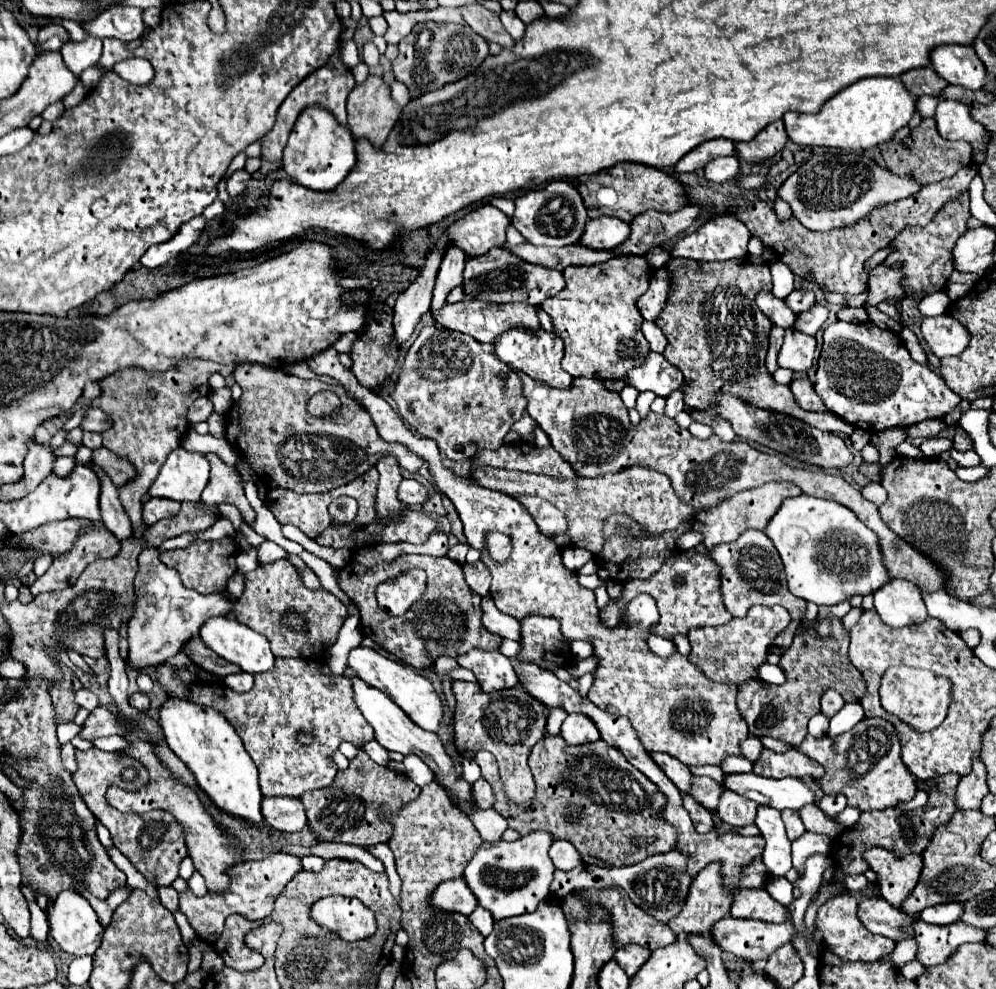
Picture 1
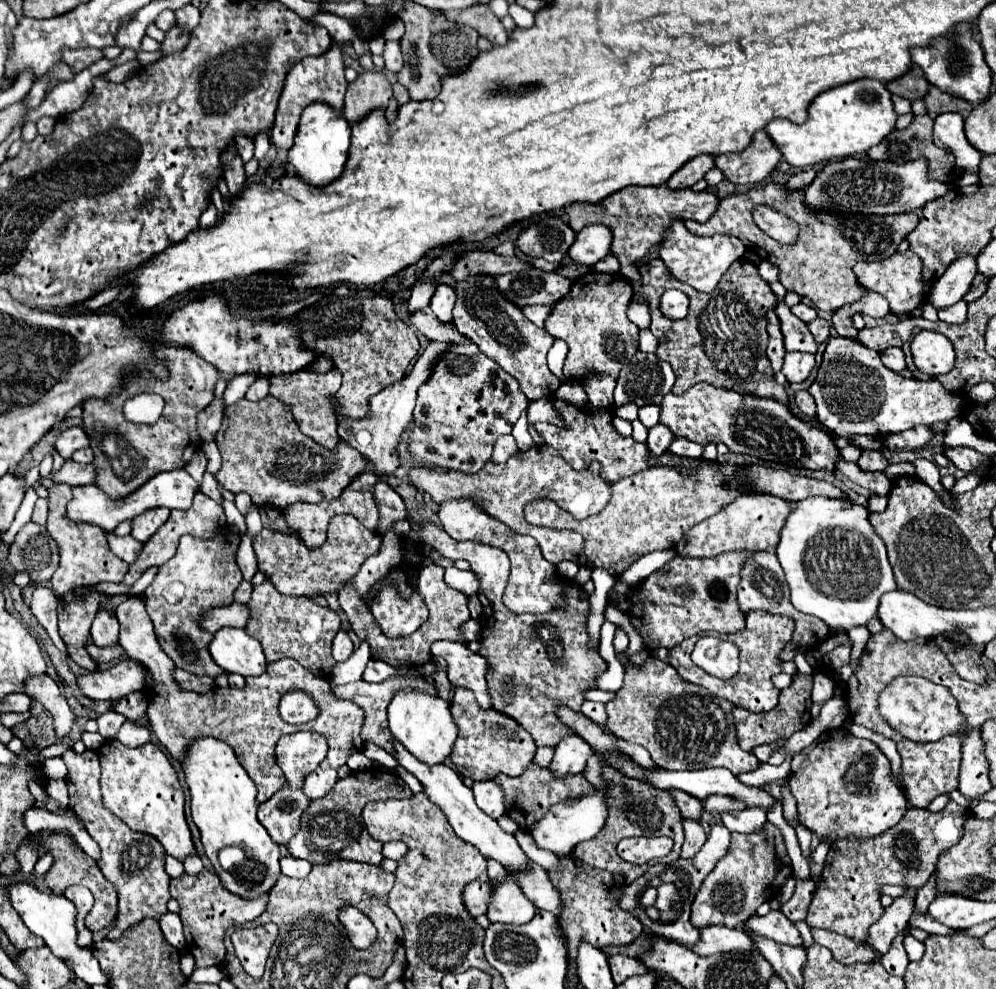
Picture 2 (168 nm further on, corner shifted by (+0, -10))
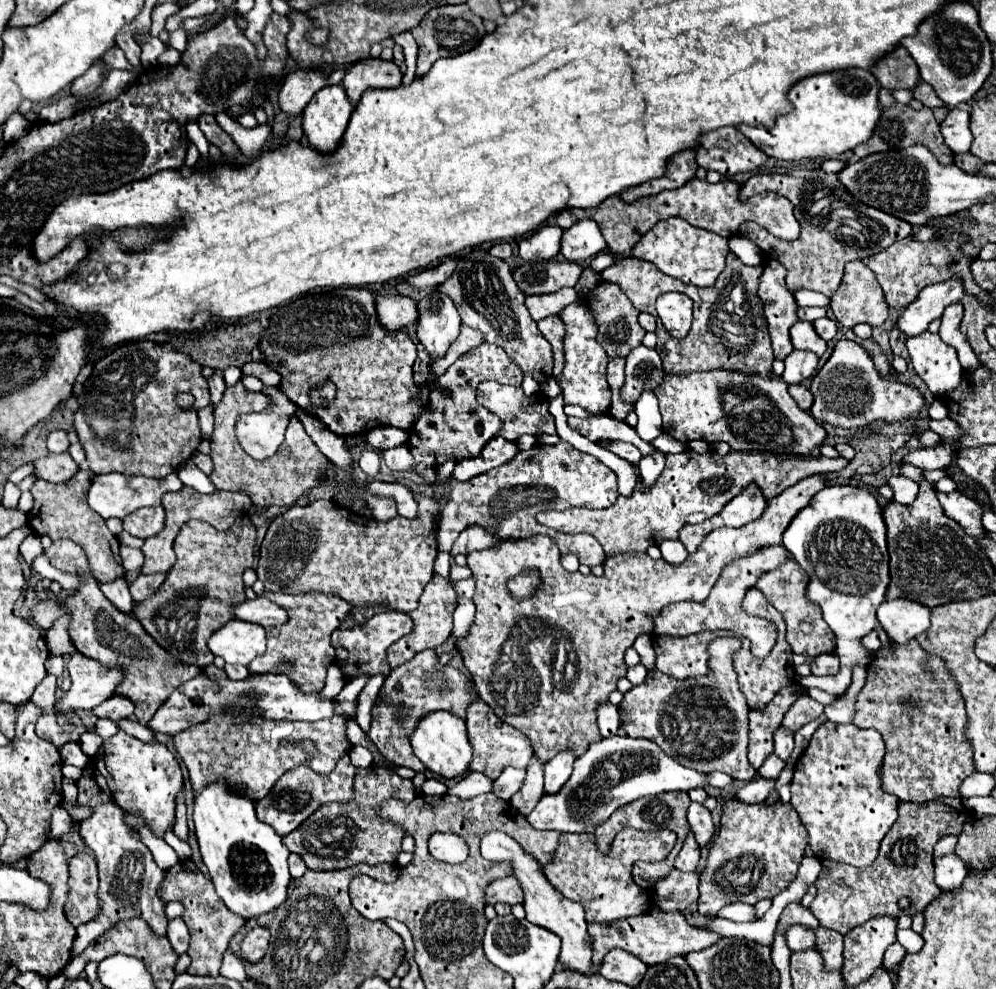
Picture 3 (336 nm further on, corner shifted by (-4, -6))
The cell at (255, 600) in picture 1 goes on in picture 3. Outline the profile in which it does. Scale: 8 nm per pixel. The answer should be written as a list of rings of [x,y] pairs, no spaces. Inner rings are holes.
[[[263,593],[269,595],[271,601],[279,603],[281,607],[285,607],[289,611],[289,621],[281,627],[269,627],[267,629],[267,651],[263,657],[257,657],[255,661],[251,661],[247,665],[249,673],[277,673],[279,663],[289,661],[293,665],[293,671],[285,671],[285,675],[293,681],[297,681],[297,685],[301,685],[301,689],[305,689],[305,693],[311,693],[313,689],[323,689],[325,685],[325,675],[327,675],[327,667],[335,661],[335,649],[331,647],[331,633],[341,625],[341,621],[349,615],[349,611],[355,609],[353,603],[345,603],[341,597],[333,595],[333,593],[303,593],[303,595],[283,595],[283,593]]]

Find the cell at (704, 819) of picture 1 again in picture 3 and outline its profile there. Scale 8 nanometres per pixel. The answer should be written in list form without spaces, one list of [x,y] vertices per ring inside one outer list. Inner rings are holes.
[[[689,833],[689,837],[685,839],[677,859],[675,859],[675,869],[679,871],[695,871],[699,865],[699,847],[695,843],[693,833]]]

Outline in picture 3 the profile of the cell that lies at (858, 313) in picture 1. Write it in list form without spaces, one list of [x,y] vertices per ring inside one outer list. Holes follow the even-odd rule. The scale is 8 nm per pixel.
[[[849,261],[845,265],[845,275],[843,275],[843,281],[837,289],[837,293],[833,293],[833,299],[829,299],[829,307],[835,315],[835,319],[851,329],[853,325],[857,323],[867,323],[871,327],[877,327],[877,325],[883,325],[885,319],[887,319],[887,303],[885,303],[885,297],[881,293],[881,287],[877,285],[877,279],[873,277],[871,269],[863,263],[863,261]]]

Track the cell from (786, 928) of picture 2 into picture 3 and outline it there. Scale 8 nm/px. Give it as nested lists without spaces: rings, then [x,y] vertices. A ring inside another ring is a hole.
[[[791,925],[785,935],[787,935],[787,945],[791,951],[805,951],[815,947],[815,933],[809,927]]]

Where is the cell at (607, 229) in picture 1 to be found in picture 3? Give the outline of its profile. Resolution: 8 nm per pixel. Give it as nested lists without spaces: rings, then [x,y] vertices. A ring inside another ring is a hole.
[[[591,219],[579,221],[577,225],[563,231],[561,237],[561,255],[567,261],[587,261],[593,259],[607,247],[599,225]]]

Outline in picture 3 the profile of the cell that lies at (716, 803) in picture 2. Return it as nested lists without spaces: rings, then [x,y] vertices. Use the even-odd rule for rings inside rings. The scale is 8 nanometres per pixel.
[[[757,777],[755,781],[743,785],[737,793],[739,801],[745,803],[761,803],[767,799],[767,795],[775,789],[775,779],[765,779],[765,777]]]

